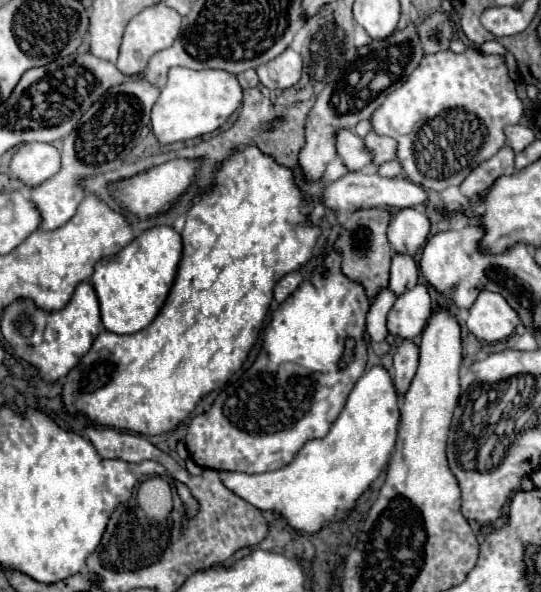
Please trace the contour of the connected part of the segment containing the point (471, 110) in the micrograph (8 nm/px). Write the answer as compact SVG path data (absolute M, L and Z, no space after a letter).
M470 48L462 54L446 50L436 52L434 56L424 56L408 80L386 96L384 104L374 112L370 122L376 134L390 136L398 142L396 158L414 184L426 190L442 192L448 186L458 186L478 164L494 156L506 140L502 128L506 124L518 124L522 112L522 102L516 96L514 82L508 78L504 60L500 56L486 56L478 48Z

